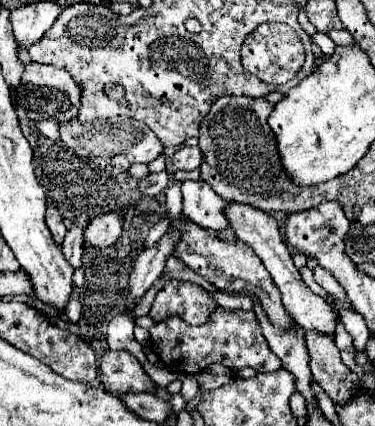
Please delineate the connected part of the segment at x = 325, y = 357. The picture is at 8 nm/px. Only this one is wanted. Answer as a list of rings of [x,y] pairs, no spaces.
[[[307,331],[309,367],[313,377],[319,381],[321,389],[335,403],[347,403],[359,385],[359,377],[341,363],[339,347],[335,345],[335,335],[325,335],[317,331]]]

